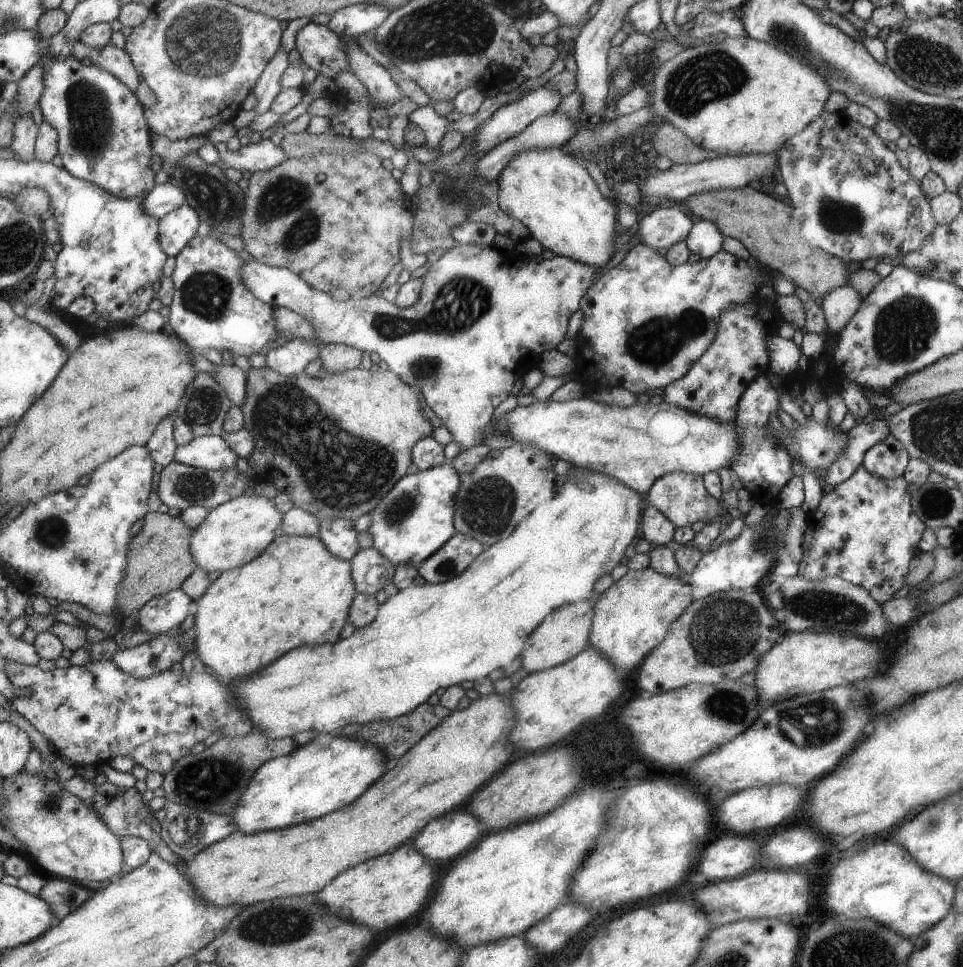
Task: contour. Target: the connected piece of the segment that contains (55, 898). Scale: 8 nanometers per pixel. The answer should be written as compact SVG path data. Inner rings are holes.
M54 878L40 892L56 912L58 921L65 920L72 912L83 908L94 896L94 890L74 881Z

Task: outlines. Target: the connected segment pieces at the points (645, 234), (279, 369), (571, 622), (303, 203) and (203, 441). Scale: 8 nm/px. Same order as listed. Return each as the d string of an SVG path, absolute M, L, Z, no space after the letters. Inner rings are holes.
M679 206L656 208L646 214L633 231L640 235L641 243L652 249L670 249L674 244L686 241L694 222L685 210Z
M293 339L270 350L266 355L266 365L280 375L296 376L302 374L306 366L319 357L320 349L317 342Z
M580 600L576 604L566 604L564 608L556 608L536 632L532 632L532 640L528 640L528 648L522 652L522 664L528 673L554 668L564 662L568 662L583 652L590 643L592 624L594 623L595 613L592 600Z
M323 153L318 155L307 155L290 157L290 160L284 160L282 164L266 172L256 172L250 178L250 184L246 192L246 206L244 206L244 216L242 216L243 227L240 230L240 236L244 241L244 250L251 254L256 261L273 267L281 267L294 272L297 276L303 278L311 288L318 289L321 292L332 296L336 301L349 299L362 299L370 297L384 282L386 274L394 268L394 264L400 261L400 240L412 238L414 228L414 218L412 218L412 208L415 206L410 196L402 192L402 186L398 180L392 178L390 171L382 166L382 159L371 153L355 154L344 156L343 154Z
M222 435L195 437L180 446L175 454L176 462L216 472L228 472L236 467L238 458Z

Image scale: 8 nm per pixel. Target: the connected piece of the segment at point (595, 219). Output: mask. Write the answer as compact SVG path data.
M534 148L520 152L500 172L499 206L511 218L520 220L531 237L555 256L602 270L613 258L616 208L600 194L584 166L560 148Z

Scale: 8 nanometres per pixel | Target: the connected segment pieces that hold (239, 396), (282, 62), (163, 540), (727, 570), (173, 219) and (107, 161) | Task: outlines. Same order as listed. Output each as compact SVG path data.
M218 364L214 366L214 372L210 374L222 389L234 406L242 408L246 398L247 372L235 365Z
M280 48L279 53L268 64L263 76L260 76L259 83L256 84L253 93L252 109L256 111L256 115L267 112L271 109L274 98L281 92L280 76L284 74L284 70L289 67L289 54Z
M150 512L144 518L144 527L132 542L128 576L124 580L124 590L120 592L118 608L126 617L138 613L148 600L183 587L188 576L198 567L191 550L194 534L195 529L180 516Z
M778 509L774 516L766 517L752 524L744 526L742 532L730 540L720 544L712 551L704 552L703 558L687 581L692 590L693 602L706 598L716 592L728 592L731 589L741 589L744 591L761 589L768 580L773 578L772 572L780 561L777 559L779 549L785 549L784 532L788 528L789 510Z
M187 203L166 214L159 224L159 242L164 252L178 256L191 242L190 238L195 239L198 226L201 226L200 218Z
M48 39L42 62L46 62L46 90L41 109L45 120L58 130L64 167L73 176L98 184L116 196L130 199L151 195L157 174L150 168L150 130L136 92L98 64L84 64L74 57L54 62Z

